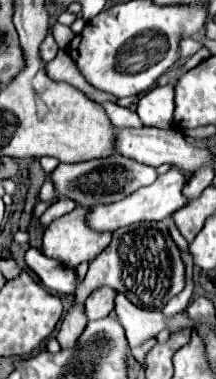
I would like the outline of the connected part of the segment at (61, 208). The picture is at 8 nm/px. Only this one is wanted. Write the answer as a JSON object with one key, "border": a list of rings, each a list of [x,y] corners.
{"border":[[[61,197],[57,203],[53,203],[43,215],[41,215],[41,223],[47,227],[55,217],[61,217],[61,215],[65,215],[65,213],[71,213],[73,209],[75,209],[75,201],[73,199],[69,199],[69,197]]]}

